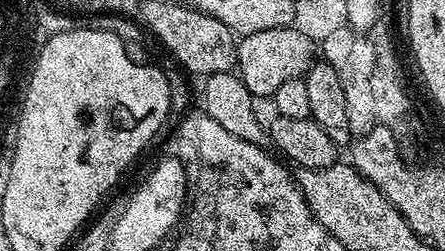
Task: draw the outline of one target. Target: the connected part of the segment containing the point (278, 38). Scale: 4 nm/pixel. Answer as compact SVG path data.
M276 27L247 34L237 43L236 74L255 96L272 96L285 81L301 78L315 61L315 43L299 29Z

